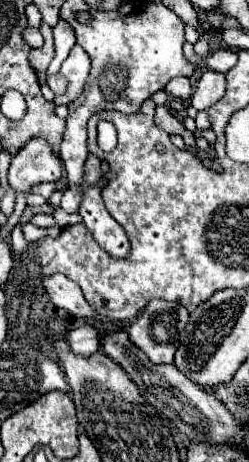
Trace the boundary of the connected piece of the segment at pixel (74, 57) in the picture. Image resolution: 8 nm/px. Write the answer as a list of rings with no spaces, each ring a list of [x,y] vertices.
[[[76,44],[68,58],[64,60],[60,72],[66,76],[68,80],[68,90],[62,94],[62,96],[56,96],[54,98],[54,104],[56,106],[68,106],[72,104],[84,90],[84,84],[86,84],[86,78],[88,78],[88,72],[90,72],[90,58],[88,54]]]

